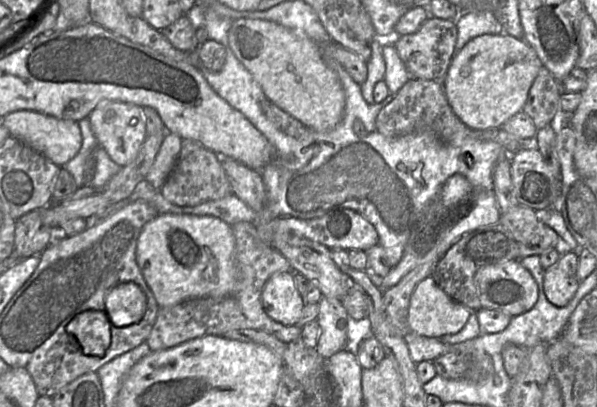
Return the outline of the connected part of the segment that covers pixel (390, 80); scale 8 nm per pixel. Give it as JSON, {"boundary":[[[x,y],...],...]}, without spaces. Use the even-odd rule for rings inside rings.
{"boundary":[[[394,46],[380,47],[385,62],[384,81],[390,94],[380,103],[367,103],[362,96],[361,85],[356,83],[337,61],[324,58],[342,83],[346,97],[344,116],[330,132],[317,132],[308,128],[300,137],[283,133],[267,118],[263,110],[263,101],[267,99],[265,93],[233,51],[225,48],[225,63],[220,71],[198,69],[211,88],[241,112],[275,149],[273,160],[261,173],[267,192],[267,207],[264,212],[258,215],[234,194],[196,206],[178,206],[167,201],[160,190],[145,179],[136,185],[129,196],[129,203],[143,200],[152,205],[159,214],[213,216],[230,226],[241,221],[256,225],[280,216],[307,220],[319,218],[332,209],[348,208],[358,212],[374,226],[379,236],[378,244],[384,248],[390,266],[395,266],[402,258],[416,222],[437,198],[450,176],[460,173],[475,188],[493,190],[494,167],[498,160],[509,154],[496,142],[474,137],[462,141],[460,145],[450,145],[431,129],[399,137],[388,137],[379,133],[376,130],[379,111],[411,77]],[[356,119],[362,121],[368,134],[361,136],[354,132],[353,123]]]}

